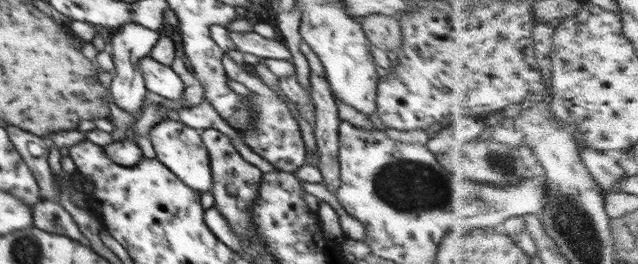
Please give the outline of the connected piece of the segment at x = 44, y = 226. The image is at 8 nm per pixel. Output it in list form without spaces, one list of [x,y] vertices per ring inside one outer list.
[[[41,199],[33,206],[32,211],[33,224],[36,228],[52,232],[52,234],[64,234],[64,236],[88,246],[88,239],[58,201]]]

